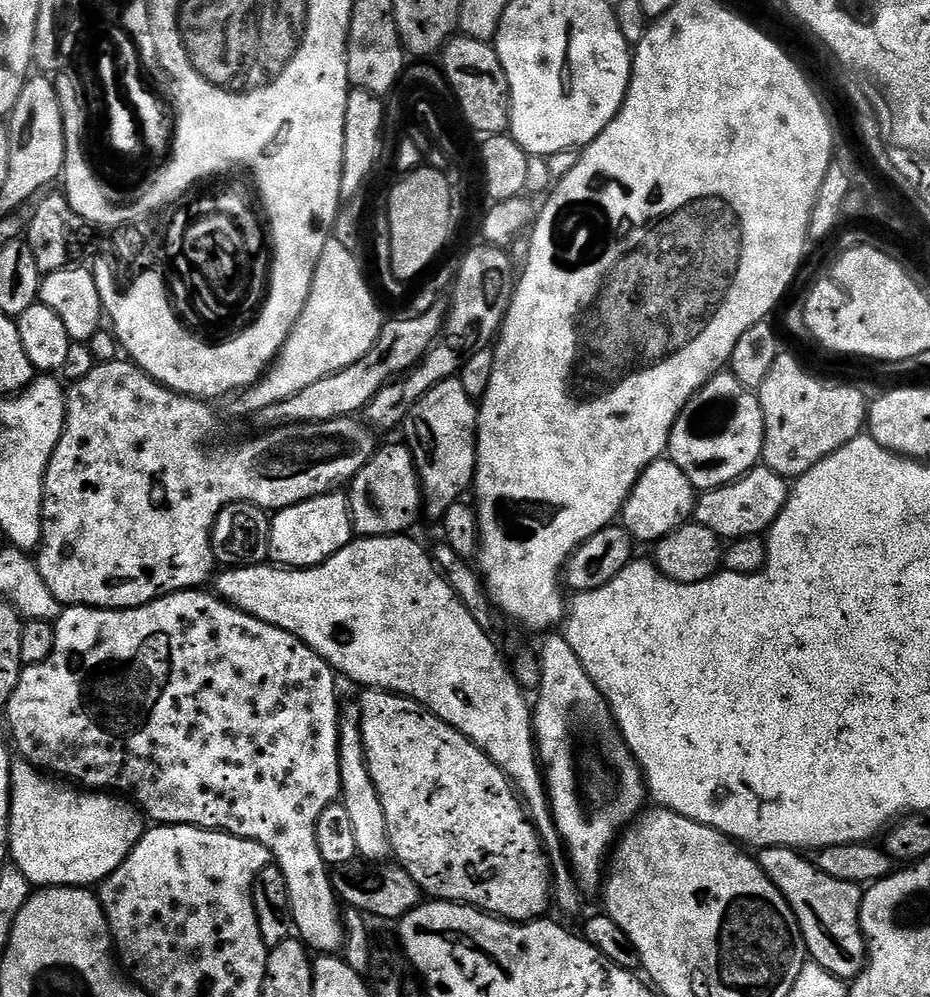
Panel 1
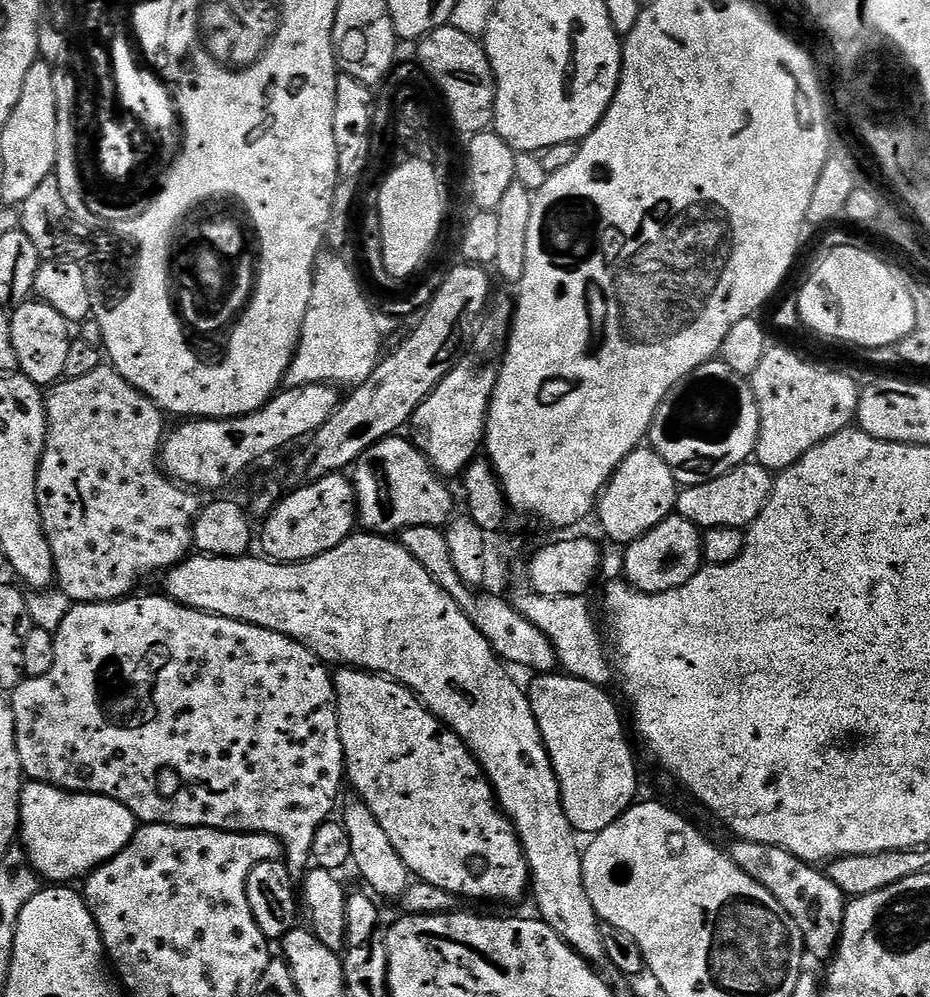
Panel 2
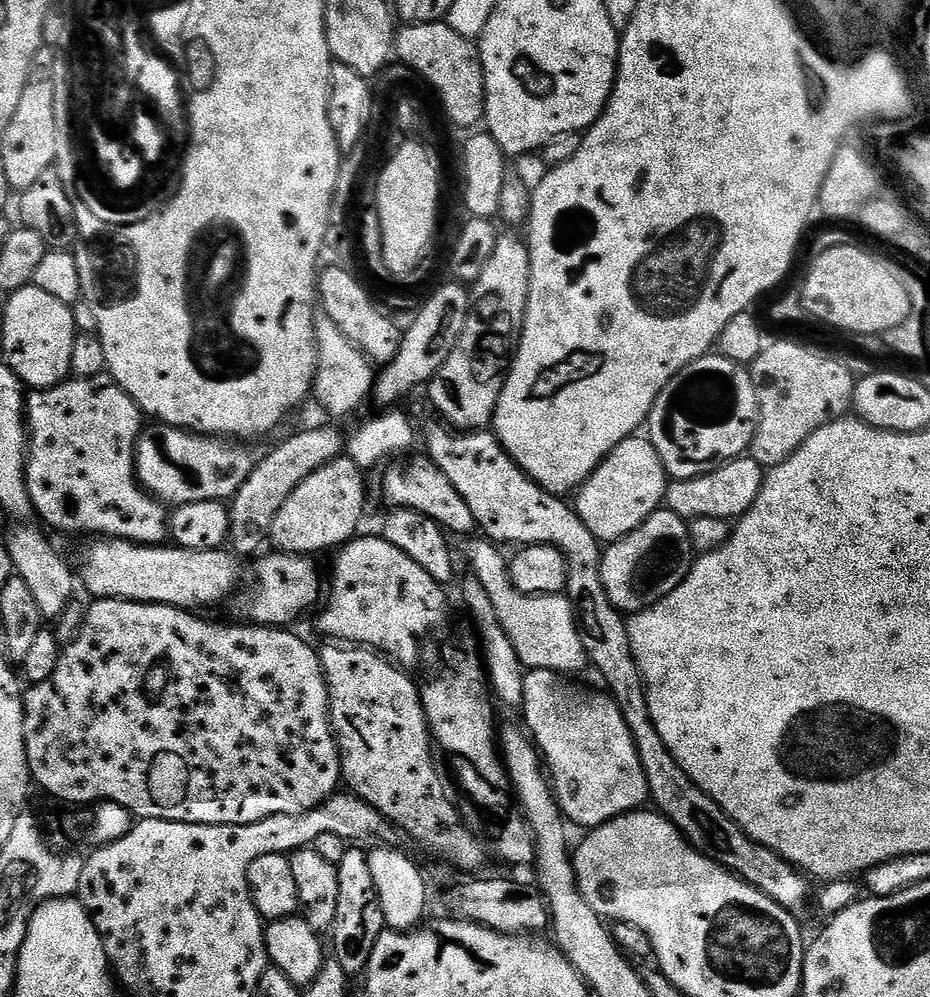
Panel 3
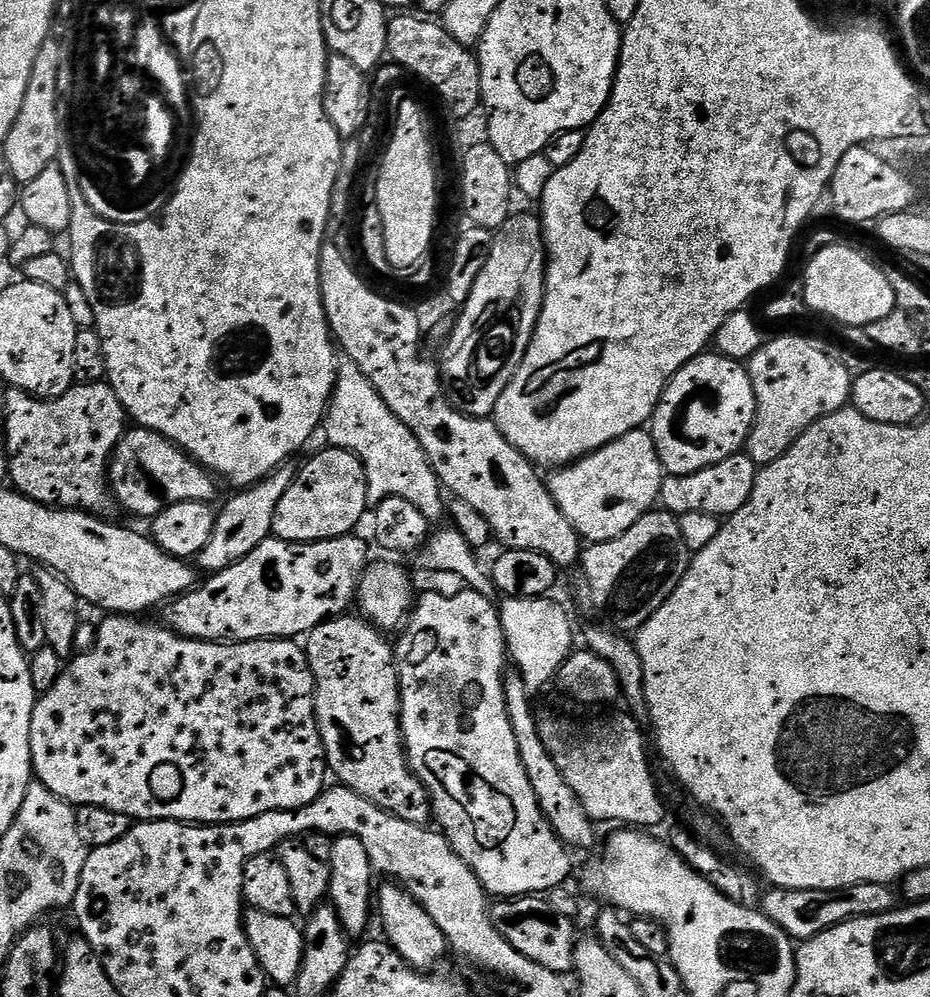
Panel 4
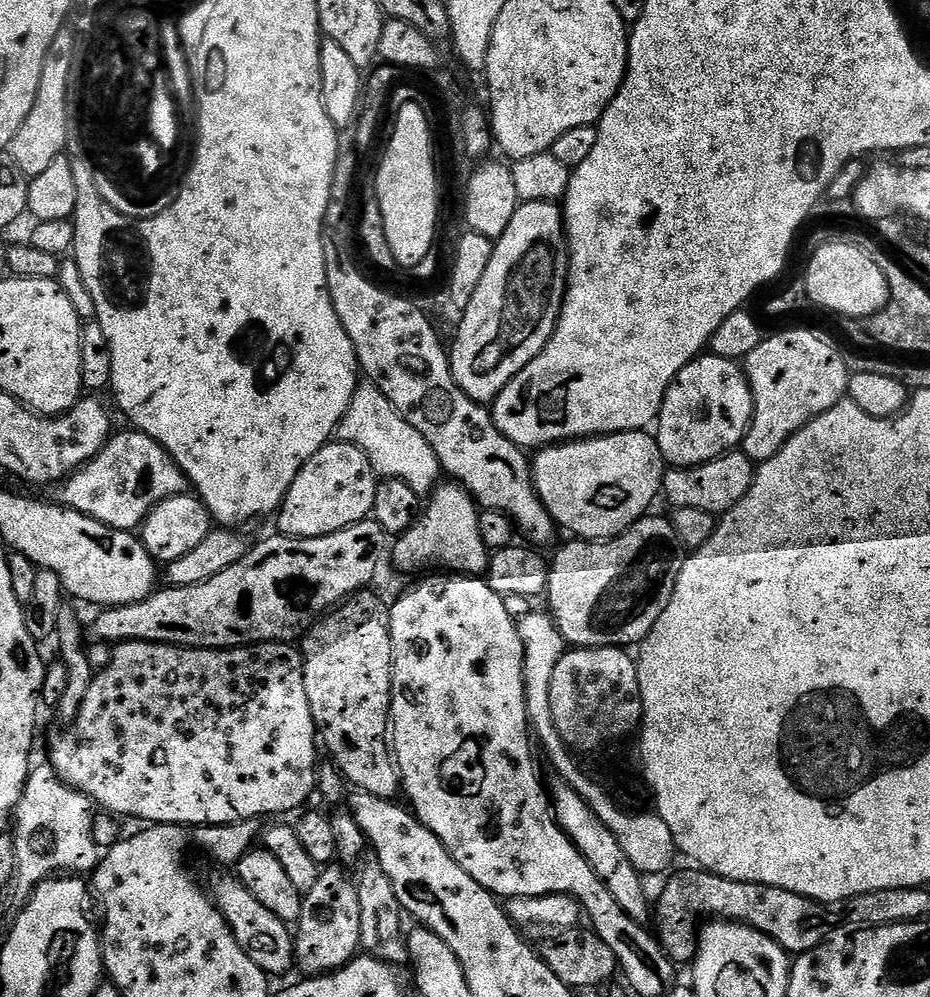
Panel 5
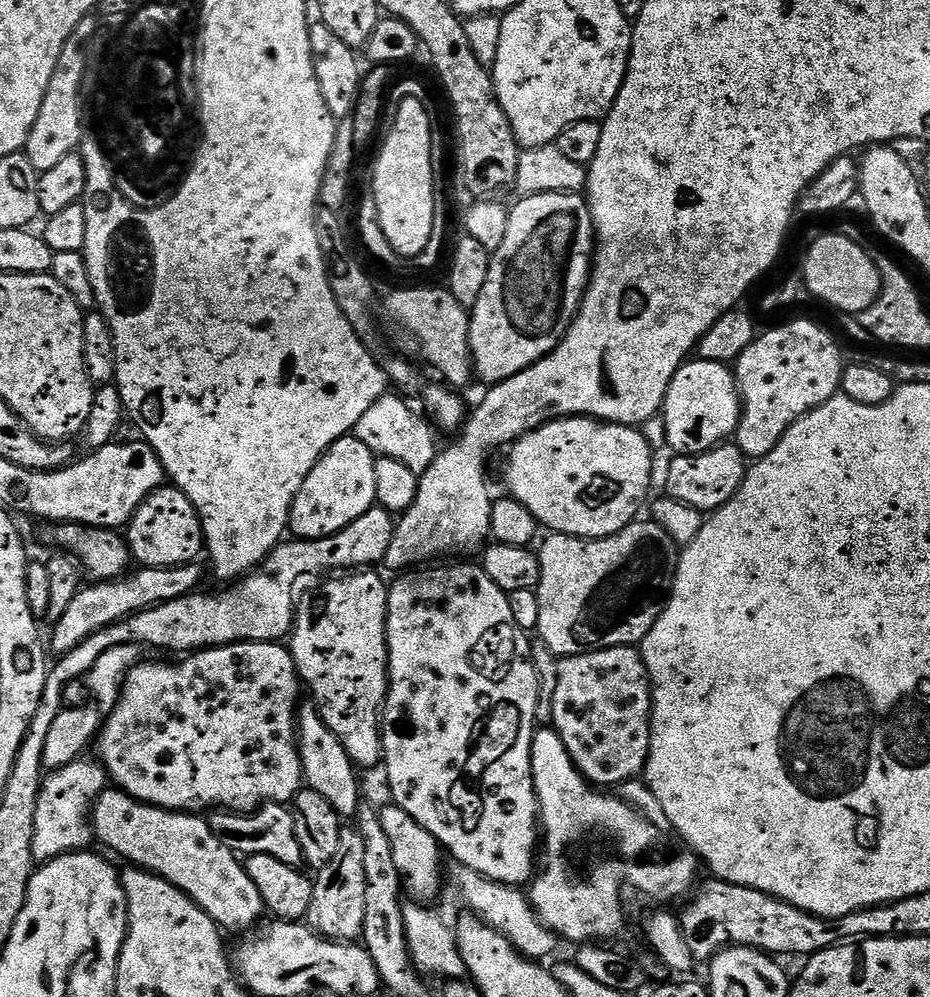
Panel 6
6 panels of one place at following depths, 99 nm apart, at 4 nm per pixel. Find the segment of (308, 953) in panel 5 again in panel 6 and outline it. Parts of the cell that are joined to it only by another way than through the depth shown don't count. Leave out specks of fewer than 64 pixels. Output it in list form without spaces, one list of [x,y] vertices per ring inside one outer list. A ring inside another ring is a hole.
[[[341,827],[338,851],[315,873],[306,923],[325,940],[356,942],[361,939],[366,907],[365,847],[362,834],[355,827]]]

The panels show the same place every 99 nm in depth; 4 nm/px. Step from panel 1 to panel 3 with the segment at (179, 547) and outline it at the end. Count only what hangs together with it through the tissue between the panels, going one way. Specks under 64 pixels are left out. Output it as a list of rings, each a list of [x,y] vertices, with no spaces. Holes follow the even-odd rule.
[[[69,378],[63,384],[47,390],[36,390],[26,400],[26,427],[30,437],[26,457],[26,475],[28,478],[28,493],[32,498],[32,506],[37,517],[41,516],[52,528],[60,532],[69,532],[72,536],[96,536],[95,538],[111,538],[113,541],[128,541],[131,544],[160,546],[170,536],[170,512],[155,496],[144,491],[136,478],[136,445],[139,444],[145,431],[146,417],[140,407],[111,379],[77,380]]]

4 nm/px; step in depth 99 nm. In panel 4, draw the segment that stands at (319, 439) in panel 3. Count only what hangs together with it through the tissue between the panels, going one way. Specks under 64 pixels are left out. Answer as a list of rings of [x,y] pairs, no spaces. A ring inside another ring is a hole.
[[[292,466],[277,468],[251,488],[232,494],[236,496],[230,497],[225,502],[224,509],[216,512],[214,534],[210,534],[210,542],[206,542],[206,546],[200,551],[198,563],[205,568],[205,573],[221,572],[234,566],[234,562],[246,558],[250,550],[254,550],[263,540],[272,536],[274,510],[278,510],[278,502],[282,502],[282,494],[286,494],[296,474],[297,469]]]

